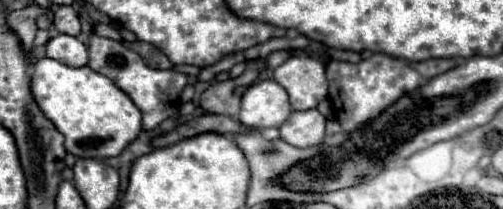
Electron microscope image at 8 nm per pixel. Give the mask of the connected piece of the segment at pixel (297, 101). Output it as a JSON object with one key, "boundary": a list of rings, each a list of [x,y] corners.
{"boundary":[[[291,56],[275,68],[275,80],[287,90],[293,110],[315,108],[329,88],[325,66],[311,56]]]}

